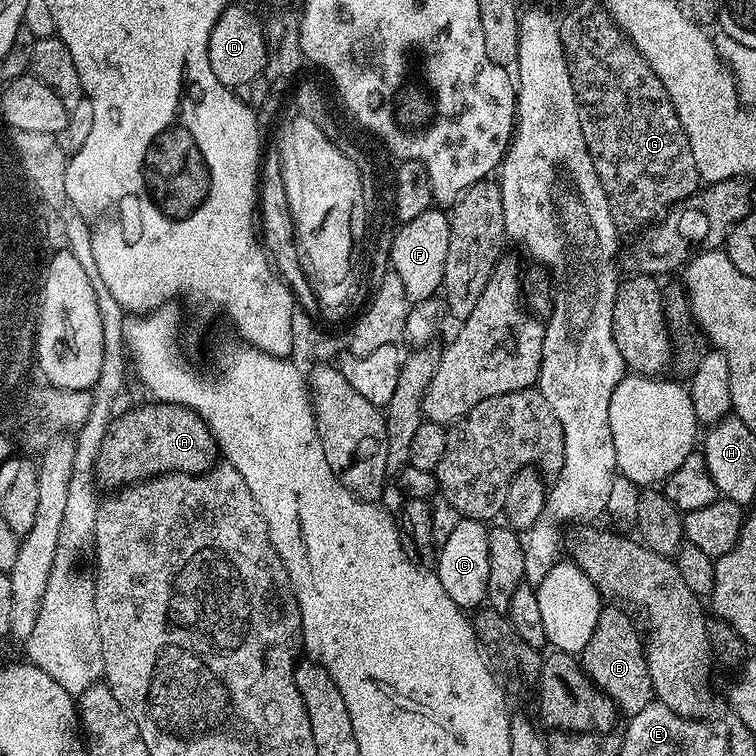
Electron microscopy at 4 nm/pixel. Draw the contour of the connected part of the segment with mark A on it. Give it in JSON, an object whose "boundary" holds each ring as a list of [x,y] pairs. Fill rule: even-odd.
{"boundary":[[[147,403],[141,408],[133,406],[123,412],[102,438],[94,465],[96,483],[101,489],[119,490],[168,472],[199,476],[217,463],[216,439],[197,412],[185,404]]]}

